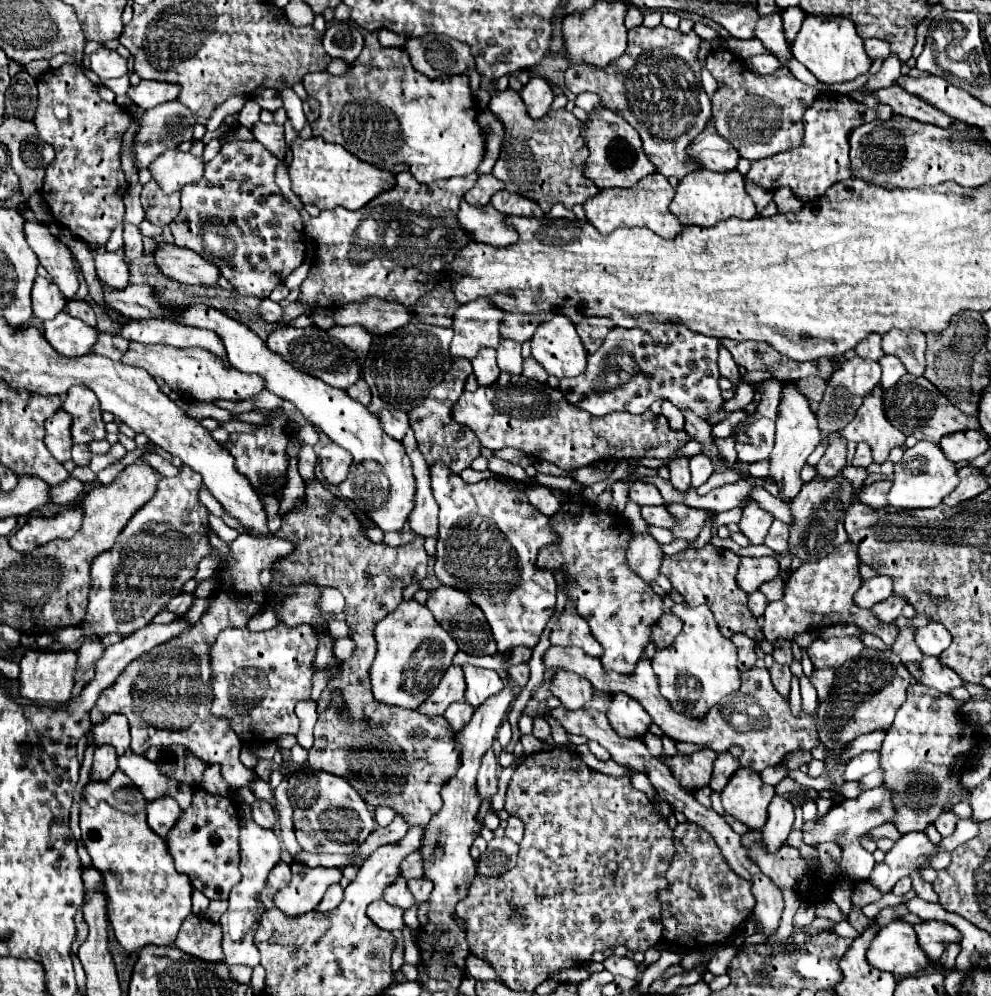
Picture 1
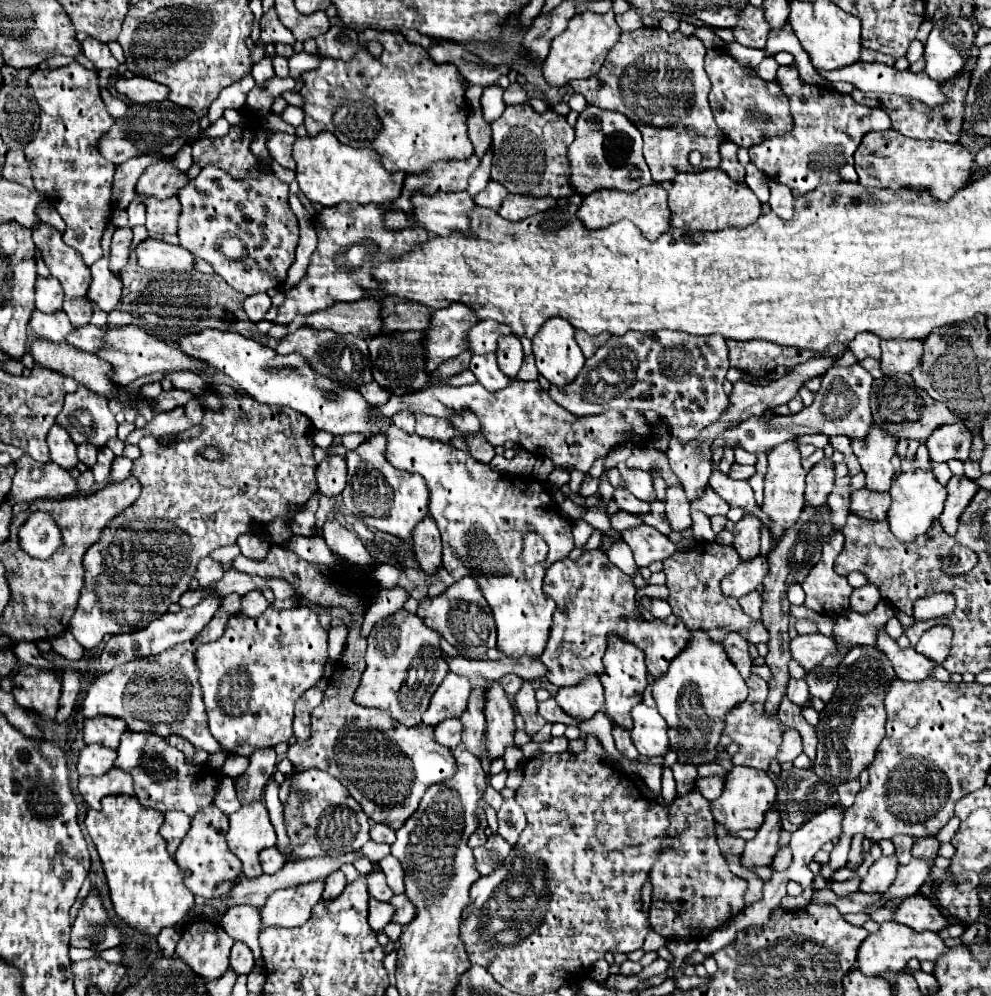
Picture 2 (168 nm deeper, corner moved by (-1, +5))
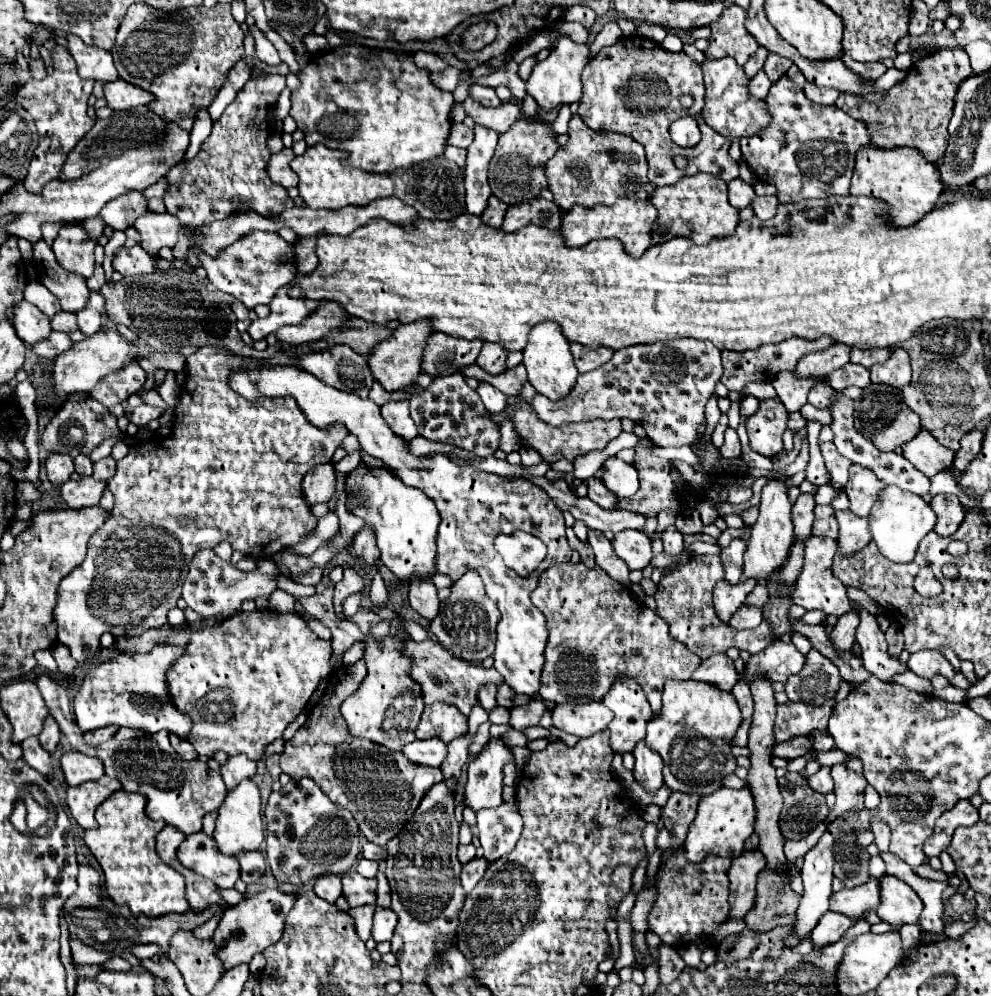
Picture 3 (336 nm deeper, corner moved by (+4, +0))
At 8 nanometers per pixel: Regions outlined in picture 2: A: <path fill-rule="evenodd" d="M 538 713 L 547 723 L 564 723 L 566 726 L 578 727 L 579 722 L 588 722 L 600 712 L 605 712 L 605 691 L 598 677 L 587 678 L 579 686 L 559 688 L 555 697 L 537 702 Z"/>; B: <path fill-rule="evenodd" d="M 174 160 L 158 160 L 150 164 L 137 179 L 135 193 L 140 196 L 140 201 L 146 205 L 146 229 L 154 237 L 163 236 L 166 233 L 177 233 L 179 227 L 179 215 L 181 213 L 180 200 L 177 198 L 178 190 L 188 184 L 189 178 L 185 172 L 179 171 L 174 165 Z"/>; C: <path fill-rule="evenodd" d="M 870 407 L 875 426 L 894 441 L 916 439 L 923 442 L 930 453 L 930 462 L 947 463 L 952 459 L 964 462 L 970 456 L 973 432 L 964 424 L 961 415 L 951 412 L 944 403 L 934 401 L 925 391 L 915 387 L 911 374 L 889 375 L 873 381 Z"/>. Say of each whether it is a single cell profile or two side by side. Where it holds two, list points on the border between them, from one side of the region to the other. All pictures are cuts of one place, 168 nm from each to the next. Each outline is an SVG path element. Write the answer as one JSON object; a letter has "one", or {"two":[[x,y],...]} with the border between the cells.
{"A":{"two":[[555,697],[554,700],[559,707],[578,722]]},"B":{"two":[[176,196],[173,195],[162,199],[148,197],[144,202]]},"C":{"two":[[961,419],[941,424],[923,442]]}}

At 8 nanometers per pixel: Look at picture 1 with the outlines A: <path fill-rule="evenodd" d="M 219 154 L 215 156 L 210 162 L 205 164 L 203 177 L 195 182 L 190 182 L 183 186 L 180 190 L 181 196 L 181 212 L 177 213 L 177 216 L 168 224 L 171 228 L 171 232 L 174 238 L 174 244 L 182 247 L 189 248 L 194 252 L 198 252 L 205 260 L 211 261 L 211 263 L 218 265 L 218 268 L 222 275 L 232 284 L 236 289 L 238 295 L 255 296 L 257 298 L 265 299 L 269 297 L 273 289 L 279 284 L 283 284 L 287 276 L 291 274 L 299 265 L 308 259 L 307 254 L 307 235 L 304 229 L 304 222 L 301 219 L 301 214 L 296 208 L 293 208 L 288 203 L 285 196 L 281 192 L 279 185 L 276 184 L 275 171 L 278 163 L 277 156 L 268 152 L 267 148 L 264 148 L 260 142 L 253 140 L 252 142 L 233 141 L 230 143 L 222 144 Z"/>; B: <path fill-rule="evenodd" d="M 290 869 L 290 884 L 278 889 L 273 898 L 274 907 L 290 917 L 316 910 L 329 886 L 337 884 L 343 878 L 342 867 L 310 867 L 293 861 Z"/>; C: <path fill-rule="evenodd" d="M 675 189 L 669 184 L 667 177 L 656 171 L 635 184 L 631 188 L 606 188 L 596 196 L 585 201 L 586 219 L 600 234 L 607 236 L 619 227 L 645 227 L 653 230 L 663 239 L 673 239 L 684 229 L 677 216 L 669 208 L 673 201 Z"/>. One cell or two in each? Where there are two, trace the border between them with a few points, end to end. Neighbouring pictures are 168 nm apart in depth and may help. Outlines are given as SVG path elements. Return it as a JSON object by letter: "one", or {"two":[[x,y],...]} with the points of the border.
{"A":"one","B":"one","C":"one"}

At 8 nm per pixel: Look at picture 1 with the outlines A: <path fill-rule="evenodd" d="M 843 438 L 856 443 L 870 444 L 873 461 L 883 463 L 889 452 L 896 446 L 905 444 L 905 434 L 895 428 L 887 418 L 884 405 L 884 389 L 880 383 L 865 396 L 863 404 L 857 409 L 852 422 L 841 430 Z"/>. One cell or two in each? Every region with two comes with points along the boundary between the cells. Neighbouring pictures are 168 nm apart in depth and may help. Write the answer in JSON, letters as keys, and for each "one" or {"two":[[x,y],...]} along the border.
{"A":"one"}

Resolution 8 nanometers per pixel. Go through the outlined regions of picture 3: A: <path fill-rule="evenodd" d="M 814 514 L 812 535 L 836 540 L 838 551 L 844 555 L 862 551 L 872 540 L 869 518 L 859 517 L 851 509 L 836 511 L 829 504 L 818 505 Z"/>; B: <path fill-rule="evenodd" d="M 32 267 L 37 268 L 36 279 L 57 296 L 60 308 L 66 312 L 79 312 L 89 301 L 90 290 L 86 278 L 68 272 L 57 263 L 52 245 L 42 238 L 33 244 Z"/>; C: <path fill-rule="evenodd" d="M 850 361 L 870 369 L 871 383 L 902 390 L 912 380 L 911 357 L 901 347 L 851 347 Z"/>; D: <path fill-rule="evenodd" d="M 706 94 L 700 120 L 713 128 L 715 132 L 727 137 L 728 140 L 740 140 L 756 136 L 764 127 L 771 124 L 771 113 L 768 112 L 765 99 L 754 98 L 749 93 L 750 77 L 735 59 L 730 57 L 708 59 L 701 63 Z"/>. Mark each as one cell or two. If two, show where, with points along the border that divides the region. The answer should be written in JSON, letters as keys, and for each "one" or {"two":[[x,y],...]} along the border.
{"A":{"two":[[836,511],[835,518],[838,525],[836,539]]},"B":"one","C":{"two":[[891,348],[888,357],[884,361],[874,363],[869,368]]},"D":"one"}

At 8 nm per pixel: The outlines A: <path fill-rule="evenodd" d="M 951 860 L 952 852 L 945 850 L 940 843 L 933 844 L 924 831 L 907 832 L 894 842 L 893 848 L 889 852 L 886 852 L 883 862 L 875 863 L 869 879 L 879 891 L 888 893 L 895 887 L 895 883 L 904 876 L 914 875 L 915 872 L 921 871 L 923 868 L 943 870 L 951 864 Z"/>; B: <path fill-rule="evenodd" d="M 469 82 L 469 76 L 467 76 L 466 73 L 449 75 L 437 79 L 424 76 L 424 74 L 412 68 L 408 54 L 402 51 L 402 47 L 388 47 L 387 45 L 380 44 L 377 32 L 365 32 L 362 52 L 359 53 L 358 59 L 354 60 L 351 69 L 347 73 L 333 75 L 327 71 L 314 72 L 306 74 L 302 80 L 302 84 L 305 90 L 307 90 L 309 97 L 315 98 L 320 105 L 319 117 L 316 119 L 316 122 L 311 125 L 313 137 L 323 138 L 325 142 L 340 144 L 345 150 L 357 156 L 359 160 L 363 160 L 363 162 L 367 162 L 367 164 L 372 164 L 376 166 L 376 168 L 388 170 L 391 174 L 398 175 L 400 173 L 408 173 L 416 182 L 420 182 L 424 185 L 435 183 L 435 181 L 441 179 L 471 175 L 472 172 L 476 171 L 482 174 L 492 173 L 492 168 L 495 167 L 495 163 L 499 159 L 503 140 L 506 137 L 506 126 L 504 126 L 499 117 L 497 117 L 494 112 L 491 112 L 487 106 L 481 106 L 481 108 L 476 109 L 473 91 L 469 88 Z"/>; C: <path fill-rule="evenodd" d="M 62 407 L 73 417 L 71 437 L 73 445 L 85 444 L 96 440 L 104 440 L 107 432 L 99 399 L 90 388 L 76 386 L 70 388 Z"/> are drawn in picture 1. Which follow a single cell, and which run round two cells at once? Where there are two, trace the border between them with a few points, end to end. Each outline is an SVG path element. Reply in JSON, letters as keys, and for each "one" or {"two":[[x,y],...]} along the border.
{"A":"one","B":{"two":[[477,109],[476,119],[486,138],[485,155],[477,168],[478,170]]},"C":"one"}

